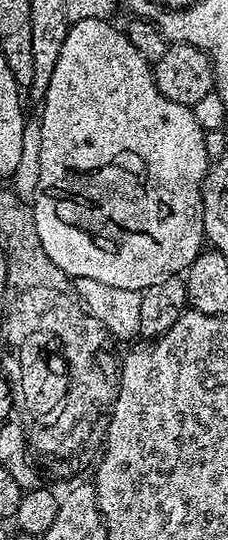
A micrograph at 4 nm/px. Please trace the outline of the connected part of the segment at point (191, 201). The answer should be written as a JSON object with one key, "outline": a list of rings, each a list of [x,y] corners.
{"outline":[[[77,19],[68,28],[66,41],[63,42],[62,46],[62,53],[59,54],[58,63],[54,68],[49,88],[46,89],[45,97],[42,102],[44,112],[39,112],[38,115],[40,121],[40,168],[38,169],[36,194],[31,196],[30,202],[32,204],[32,212],[34,213],[34,225],[38,229],[38,241],[42,241],[42,249],[46,249],[46,257],[50,257],[50,261],[54,261],[54,265],[58,265],[58,269],[65,271],[73,280],[78,280],[82,277],[90,277],[93,281],[102,281],[102,285],[114,285],[114,289],[141,291],[146,285],[154,285],[154,281],[158,281],[162,277],[166,277],[167,275],[180,275],[187,271],[188,266],[198,258],[202,248],[205,246],[204,176],[208,173],[210,162],[206,153],[206,143],[204,141],[205,132],[198,125],[198,121],[194,121],[192,108],[186,105],[178,105],[178,101],[170,101],[166,97],[162,97],[162,93],[158,93],[156,82],[152,76],[152,64],[146,61],[146,57],[142,57],[142,53],[138,53],[138,49],[134,49],[134,45],[130,45],[127,34],[125,34],[121,28],[119,31],[114,24],[115,22],[106,19]]]}

